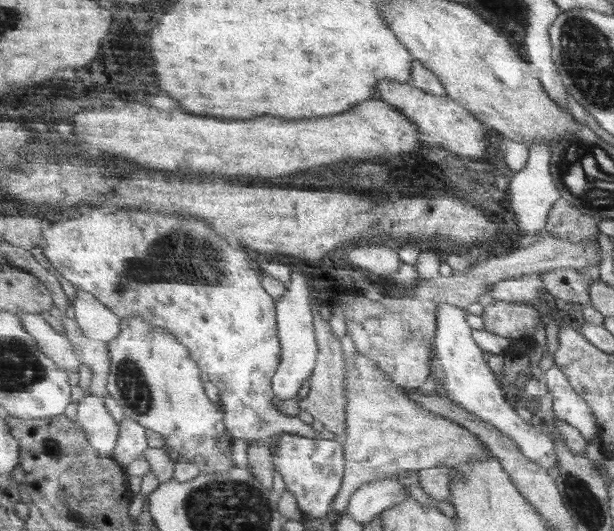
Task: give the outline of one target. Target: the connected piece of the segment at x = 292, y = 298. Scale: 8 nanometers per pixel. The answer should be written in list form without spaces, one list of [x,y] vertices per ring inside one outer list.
[[[292,268],[292,283],[288,291],[277,300],[278,325],[280,328],[282,352],[282,363],[274,376],[274,389],[277,401],[298,398],[305,380],[312,378],[318,365],[320,346],[316,335],[316,322],[314,315],[314,304],[312,288],[309,286],[309,278],[303,274],[303,270]]]

